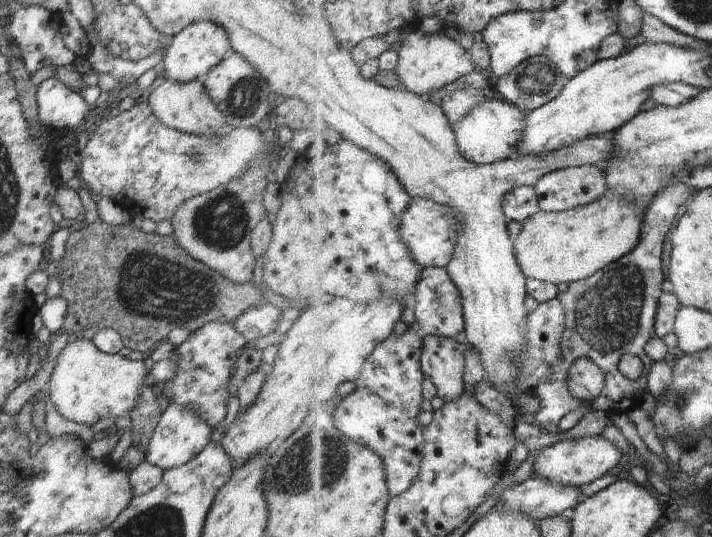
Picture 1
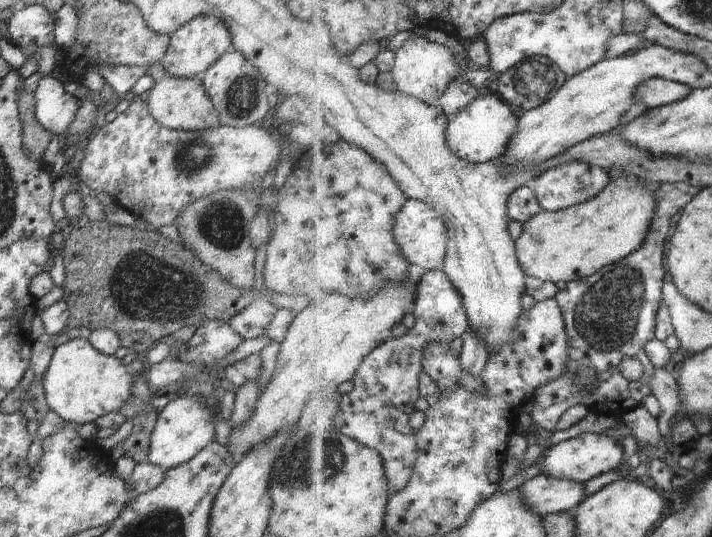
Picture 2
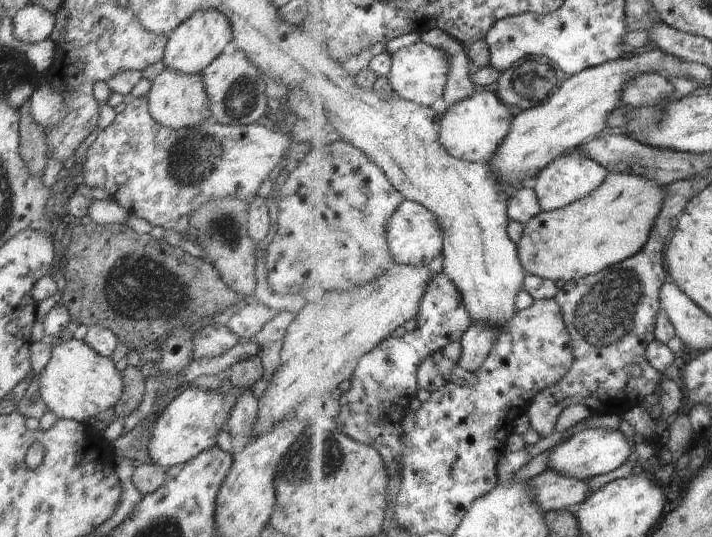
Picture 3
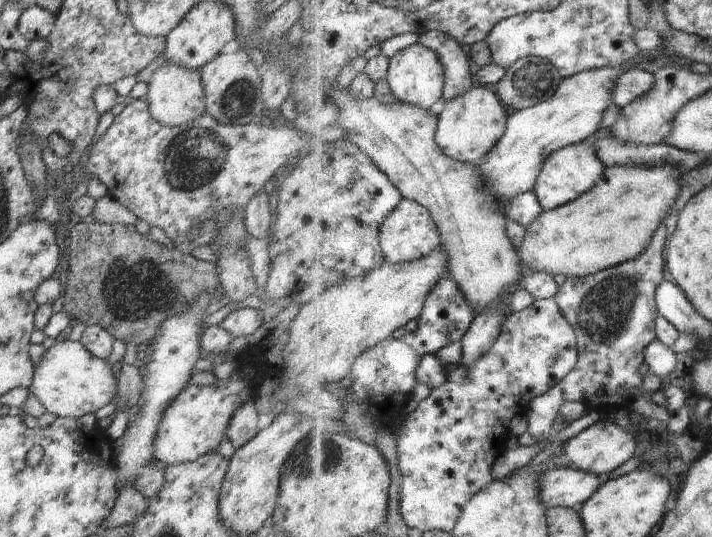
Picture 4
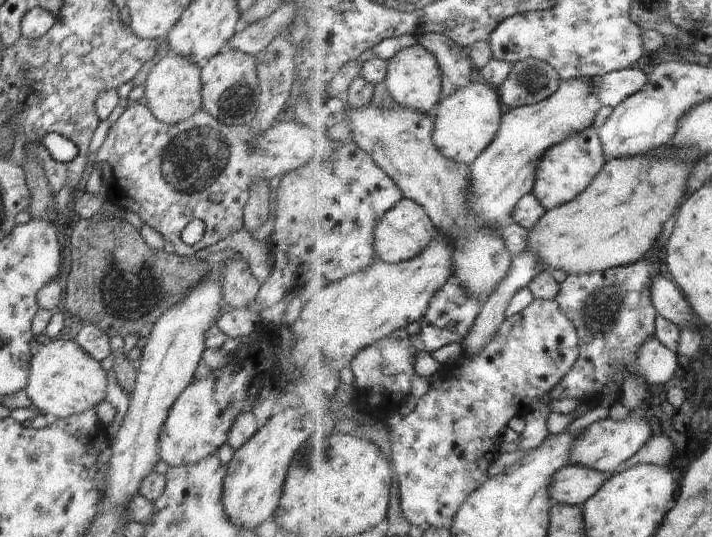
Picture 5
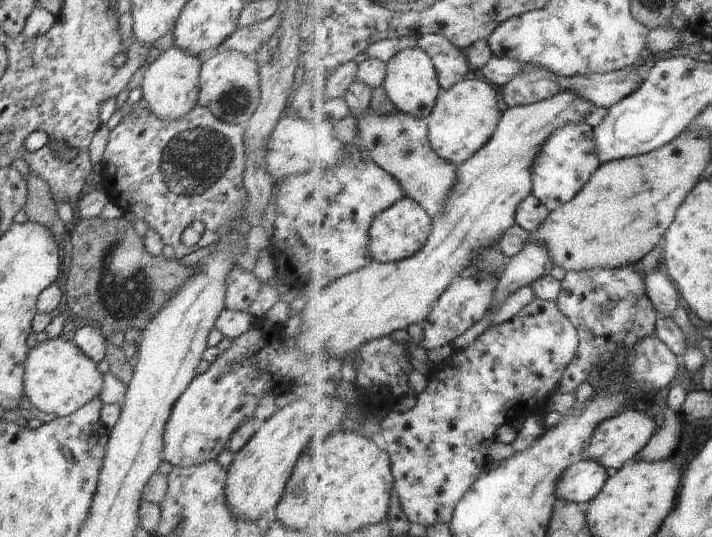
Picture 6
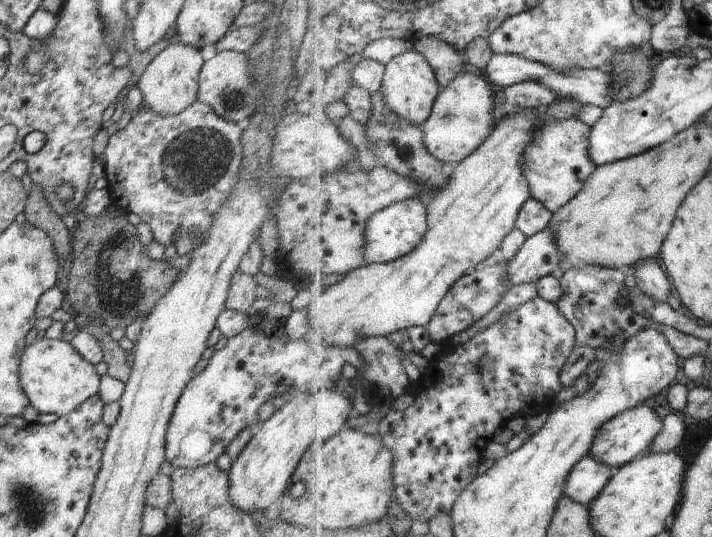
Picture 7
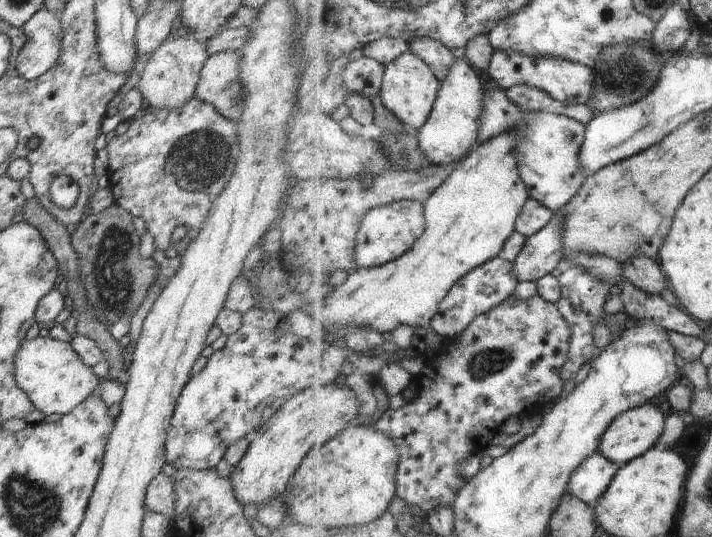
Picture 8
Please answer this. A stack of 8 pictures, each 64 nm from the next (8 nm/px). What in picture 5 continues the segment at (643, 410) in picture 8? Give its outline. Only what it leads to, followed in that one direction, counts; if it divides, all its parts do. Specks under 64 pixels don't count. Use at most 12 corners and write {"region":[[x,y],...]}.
{"region":[[639,412],[596,421],[572,462],[618,473],[652,438]]}

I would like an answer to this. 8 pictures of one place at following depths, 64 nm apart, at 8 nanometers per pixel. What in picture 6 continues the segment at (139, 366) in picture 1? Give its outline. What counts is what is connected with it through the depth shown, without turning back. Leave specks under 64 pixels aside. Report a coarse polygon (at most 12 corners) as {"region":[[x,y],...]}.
{"region":[[70,337],[37,343],[24,396],[57,417],[99,398],[103,374]]}

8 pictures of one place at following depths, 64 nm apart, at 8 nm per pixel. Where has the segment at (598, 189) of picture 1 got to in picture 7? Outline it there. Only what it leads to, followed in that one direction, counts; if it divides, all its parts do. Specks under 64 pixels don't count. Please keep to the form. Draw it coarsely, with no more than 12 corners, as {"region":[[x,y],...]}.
{"region":[[544,124],[525,154],[533,196],[555,213],[597,172],[593,128]]}

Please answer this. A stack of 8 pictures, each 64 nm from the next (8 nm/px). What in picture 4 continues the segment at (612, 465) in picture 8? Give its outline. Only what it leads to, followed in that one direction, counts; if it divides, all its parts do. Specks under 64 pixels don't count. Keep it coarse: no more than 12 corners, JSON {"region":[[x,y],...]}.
{"region":[[554,466],[541,498],[580,508],[603,483],[594,473]]}

